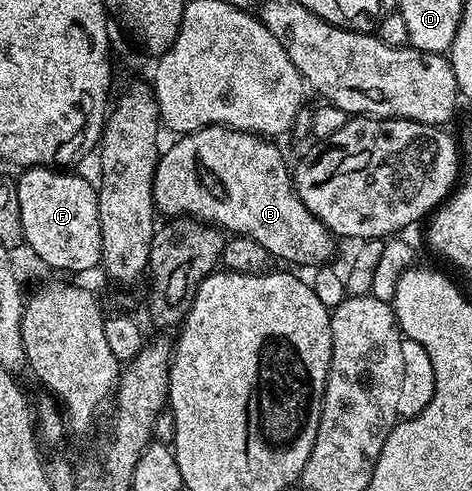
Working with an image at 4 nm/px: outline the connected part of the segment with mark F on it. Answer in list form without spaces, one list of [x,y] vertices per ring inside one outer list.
[[[31,167],[17,176],[25,246],[58,271],[90,271],[102,261],[98,193],[93,182],[65,170]]]

